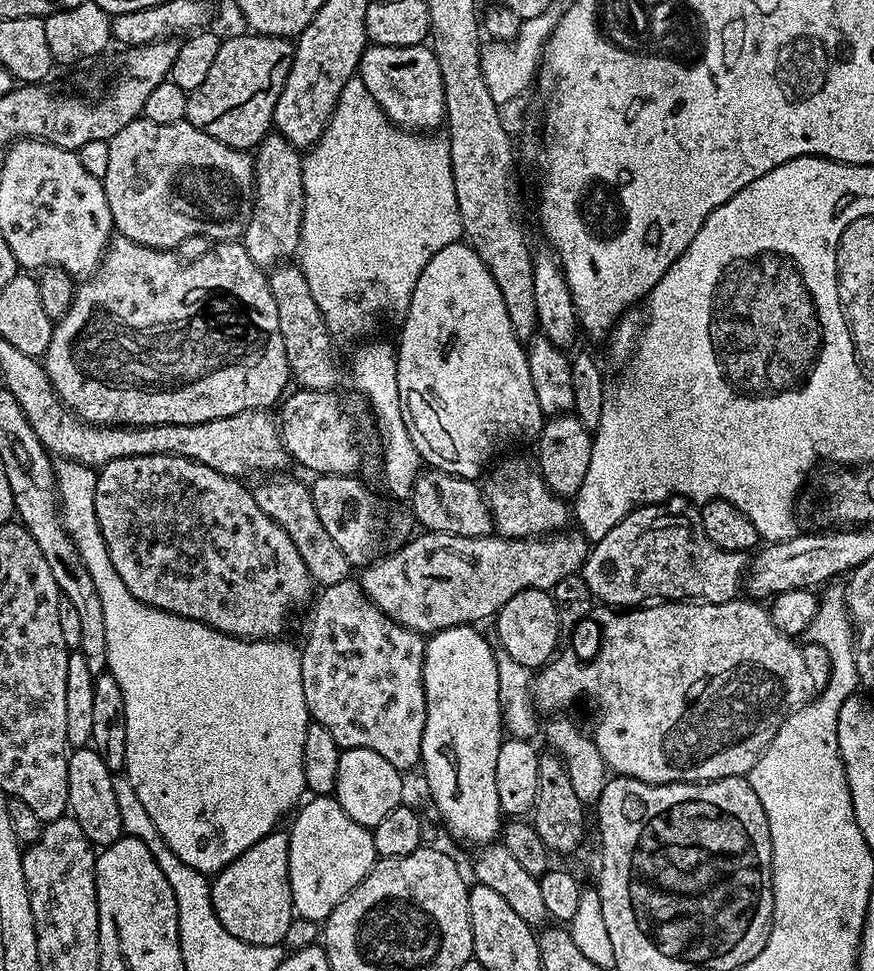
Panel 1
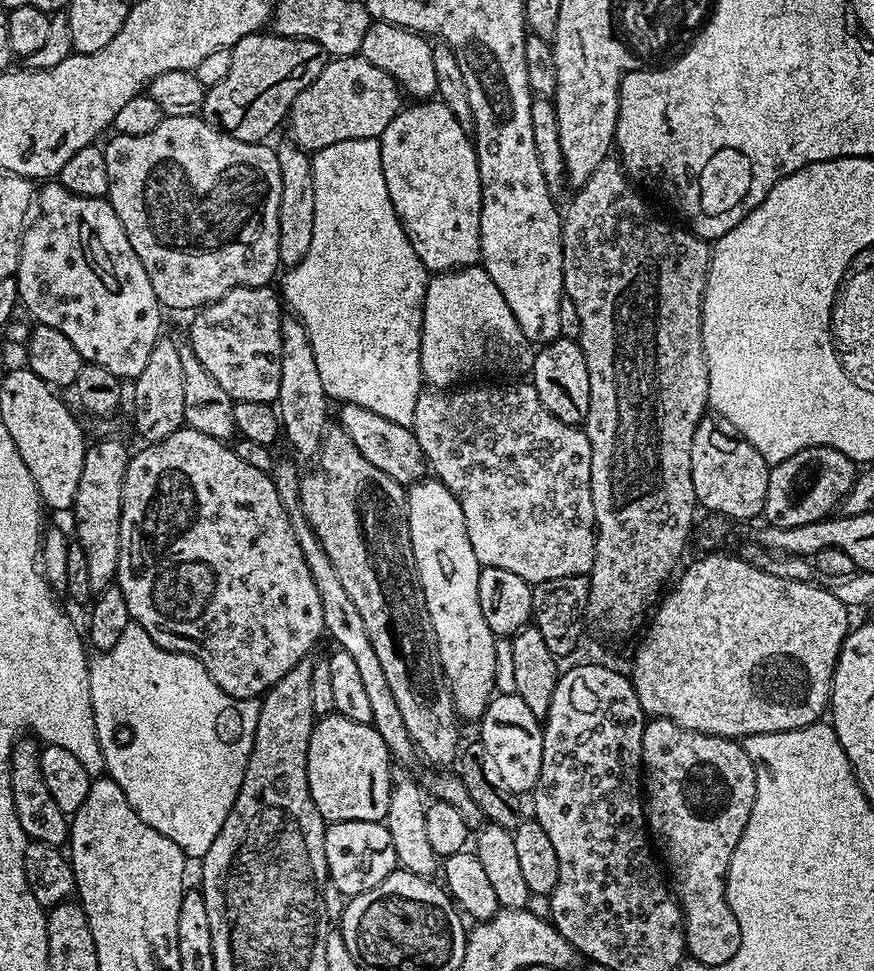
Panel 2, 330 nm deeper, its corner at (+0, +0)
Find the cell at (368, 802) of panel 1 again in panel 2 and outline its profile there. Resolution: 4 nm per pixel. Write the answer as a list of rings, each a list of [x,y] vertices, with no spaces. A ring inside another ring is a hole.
[[[335,710],[313,724],[308,747],[308,785],[314,806],[325,821],[383,821],[390,806],[392,769],[386,742],[372,724],[354,722]]]

